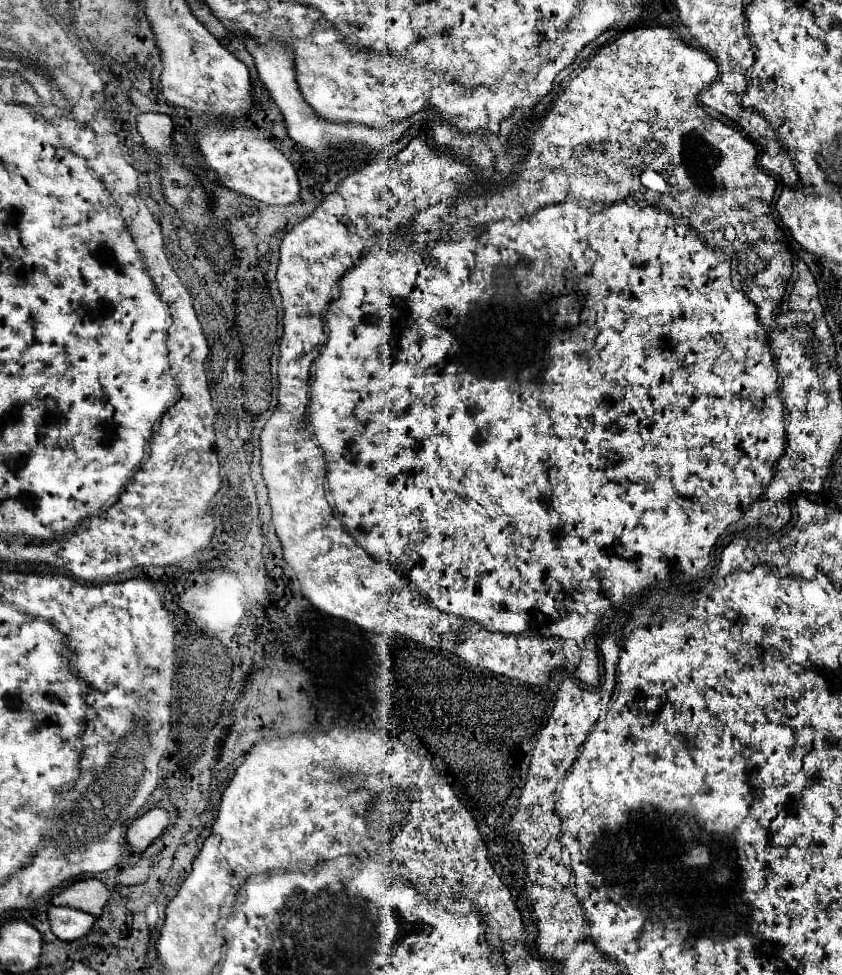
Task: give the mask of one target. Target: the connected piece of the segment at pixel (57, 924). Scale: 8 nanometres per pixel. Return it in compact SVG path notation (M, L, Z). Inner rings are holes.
M49 907L49 923L53 933L63 941L75 941L85 935L89 935L93 927L95 917L79 911L79 909L67 909L67 907Z

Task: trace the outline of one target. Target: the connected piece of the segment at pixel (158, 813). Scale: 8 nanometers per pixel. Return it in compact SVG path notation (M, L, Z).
M151 809L143 817L135 819L127 831L127 843L133 851L143 851L151 845L155 837L159 837L169 825L169 813L165 809Z

